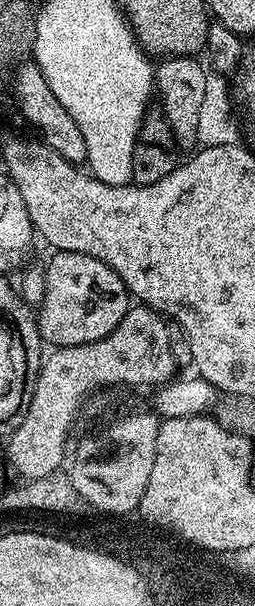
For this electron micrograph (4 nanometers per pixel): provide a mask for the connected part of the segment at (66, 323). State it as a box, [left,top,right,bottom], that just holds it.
[38,251,130,348]

